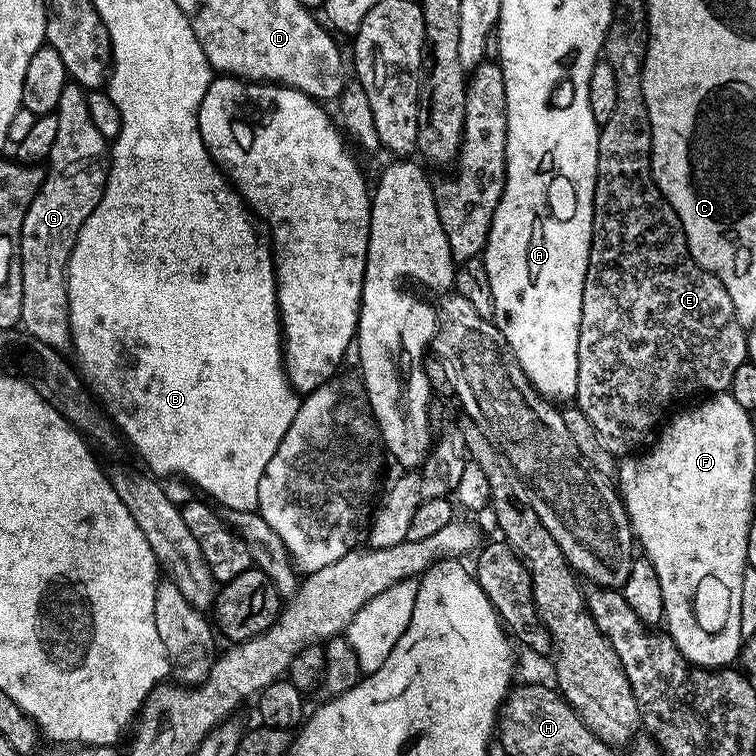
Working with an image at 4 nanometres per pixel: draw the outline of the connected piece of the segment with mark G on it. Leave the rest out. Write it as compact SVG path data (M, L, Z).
M65 84L54 115L58 122L58 138L46 161L44 185L34 202L30 202L20 231L20 324L23 331L46 346L64 350L72 339L68 321L68 274L74 242L104 193L108 181L110 144L102 134L98 134L98 126L94 126L90 118L85 89L79 84Z

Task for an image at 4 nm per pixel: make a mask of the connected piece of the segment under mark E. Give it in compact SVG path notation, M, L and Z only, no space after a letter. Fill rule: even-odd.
M617 102L610 122L603 124L598 138L592 245L578 330L575 407L590 418L604 449L613 457L623 458L643 449L661 427L660 419L677 406L701 394L727 393L732 386L734 370L747 360L748 333L736 318L734 302L730 294L726 294L726 286L722 286L712 272L698 266L688 249L678 214L674 214L670 202L652 178L652 131L646 102Z

